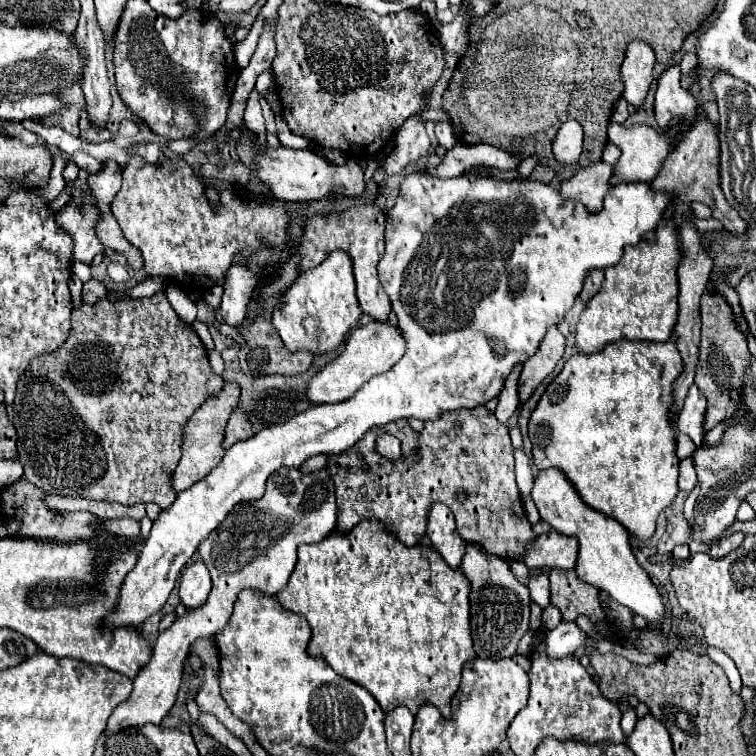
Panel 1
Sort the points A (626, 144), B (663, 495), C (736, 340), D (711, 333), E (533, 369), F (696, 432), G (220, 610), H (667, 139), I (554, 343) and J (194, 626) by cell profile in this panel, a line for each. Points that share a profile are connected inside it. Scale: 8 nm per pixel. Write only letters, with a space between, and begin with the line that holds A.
A H
B
C D
E I
F
G J

